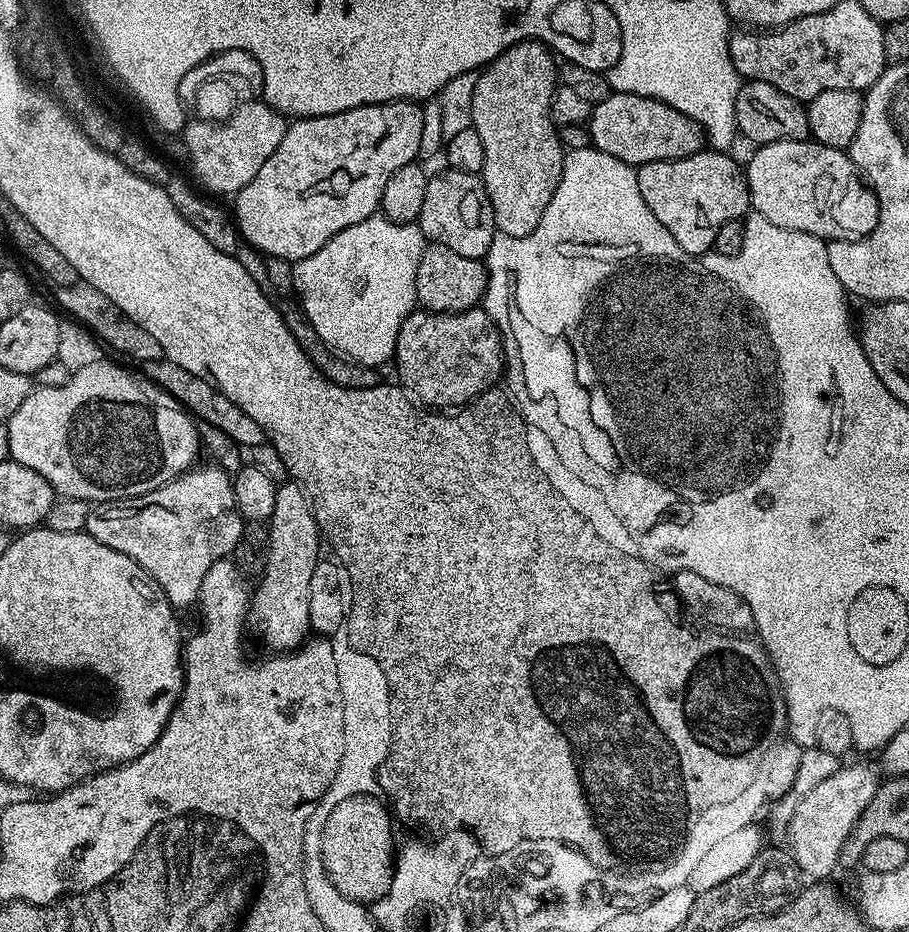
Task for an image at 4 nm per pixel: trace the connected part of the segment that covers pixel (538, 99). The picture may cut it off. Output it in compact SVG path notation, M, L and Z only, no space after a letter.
M523 40L520 44L515 44L513 48L507 48L501 56L492 61L479 73L477 85L474 86L472 98L472 125L475 128L478 138L482 138L482 150L486 150L486 162L482 179L484 188L488 191L488 197L492 199L492 209L494 210L494 222L497 232L510 234L511 236L525 236L530 234L542 222L542 214L546 214L546 206L550 206L550 198L554 198L554 190L558 190L558 182L562 178L564 169L565 147L560 142L560 133L557 125L552 122L552 96L558 87L558 64L554 59L553 53L545 45L535 40Z

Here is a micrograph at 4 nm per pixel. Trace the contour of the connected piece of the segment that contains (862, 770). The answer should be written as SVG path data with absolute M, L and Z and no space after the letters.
M868 764L841 766L837 772L830 774L826 782L821 782L815 790L810 790L794 810L786 827L788 834L787 851L792 853L794 862L805 877L813 876L816 882L823 881L842 860L844 843L852 833L852 827L874 798L882 780L877 769Z

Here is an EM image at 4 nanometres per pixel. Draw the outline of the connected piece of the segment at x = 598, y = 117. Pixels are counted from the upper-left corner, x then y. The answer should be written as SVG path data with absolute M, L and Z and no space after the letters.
M612 92L604 101L597 103L586 127L591 147L633 166L681 160L706 148L705 131L698 122L674 110L670 104L629 92Z

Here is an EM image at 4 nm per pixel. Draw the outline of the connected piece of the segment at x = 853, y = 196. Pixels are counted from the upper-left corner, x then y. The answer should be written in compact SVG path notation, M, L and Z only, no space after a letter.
M811 138L770 142L759 145L755 151L752 161L746 164L748 198L755 215L774 222L774 226L819 236L825 241L863 240L874 230L880 217L880 203L847 151L822 146Z

